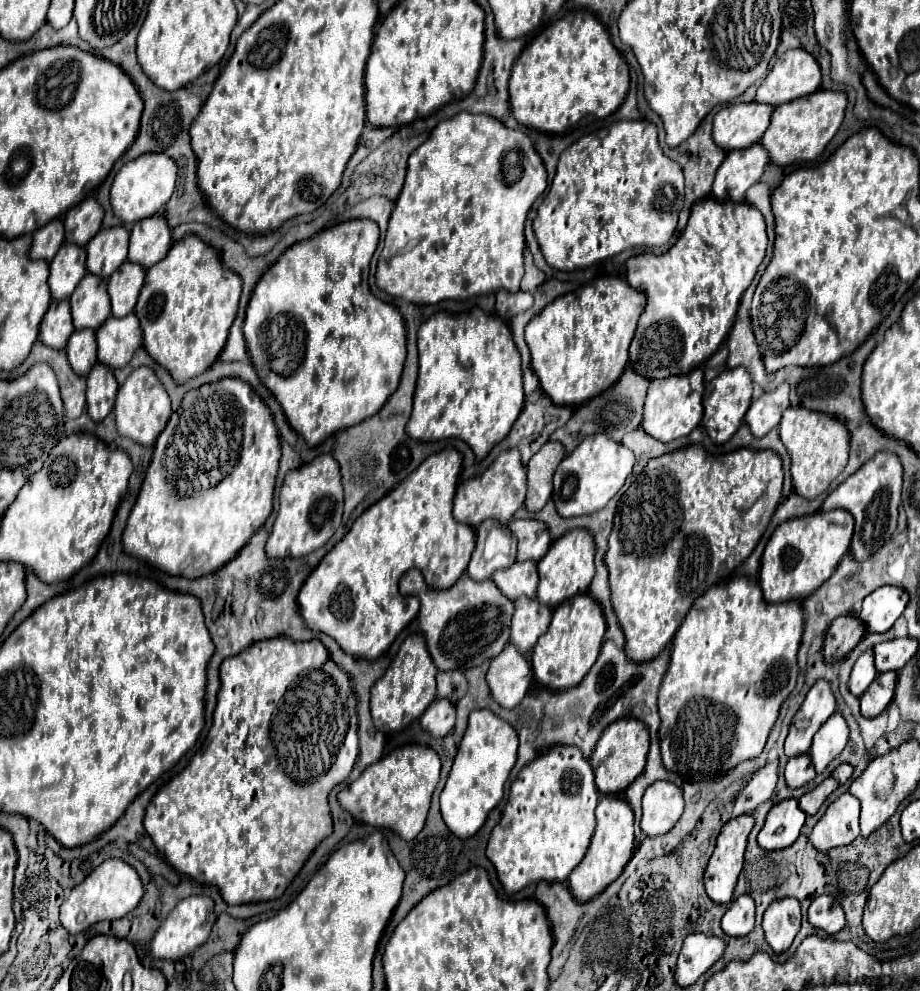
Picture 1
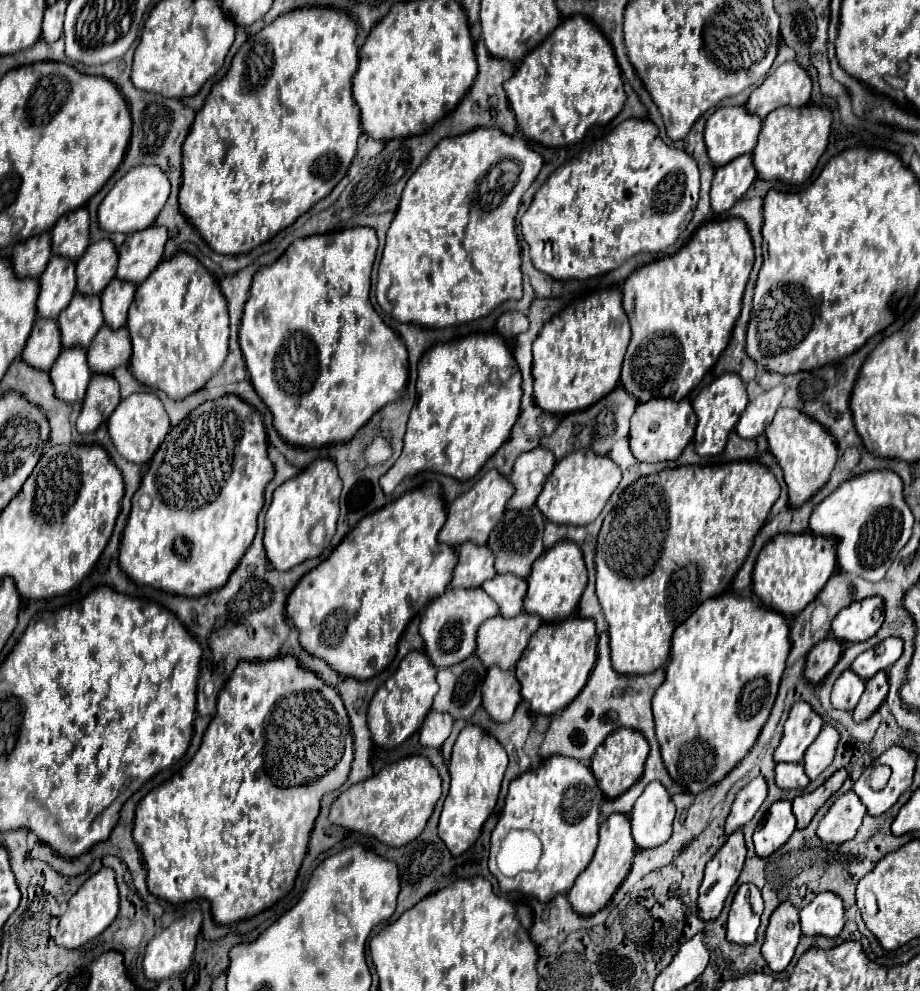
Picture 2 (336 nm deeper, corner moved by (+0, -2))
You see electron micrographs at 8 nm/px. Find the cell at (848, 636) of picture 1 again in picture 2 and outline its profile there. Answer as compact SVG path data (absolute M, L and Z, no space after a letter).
M826 638L818 642L806 658L804 668L806 680L812 684L820 684L826 678L826 674L834 668L834 664L840 660L840 656L842 656L842 644L836 638Z

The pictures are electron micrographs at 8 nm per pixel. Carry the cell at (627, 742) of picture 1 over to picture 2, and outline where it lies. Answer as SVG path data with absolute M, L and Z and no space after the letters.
M620 728L616 732L612 732L598 748L596 754L592 758L592 774L598 780L600 790L608 796L608 798L618 798L620 794L624 794L644 772L644 762L648 756L648 742L646 738L632 730L632 728Z

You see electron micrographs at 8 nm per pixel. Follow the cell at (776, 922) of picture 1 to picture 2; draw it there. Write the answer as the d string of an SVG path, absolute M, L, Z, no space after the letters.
M786 900L774 910L766 930L762 956L768 962L768 966L788 966L800 936L802 932L800 932L798 908Z

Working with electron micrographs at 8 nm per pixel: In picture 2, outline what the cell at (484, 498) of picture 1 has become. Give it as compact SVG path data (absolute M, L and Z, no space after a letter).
M488 470L482 480L478 480L468 492L464 492L462 496L458 496L450 506L448 506L448 520L438 536L438 540L442 544L448 544L452 548L458 548L464 542L472 542L472 544L486 544L494 524L498 524L498 520L504 514L506 502L510 500L514 488L512 484L498 474L496 470Z

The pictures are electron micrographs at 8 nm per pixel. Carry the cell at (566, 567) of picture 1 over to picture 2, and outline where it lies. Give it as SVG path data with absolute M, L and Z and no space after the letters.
M558 542L554 548L546 550L532 566L530 576L526 578L528 590L524 600L524 610L536 616L542 616L542 622L550 620L566 620L566 616L574 616L578 608L578 600L586 586L586 566L582 552L572 542Z

